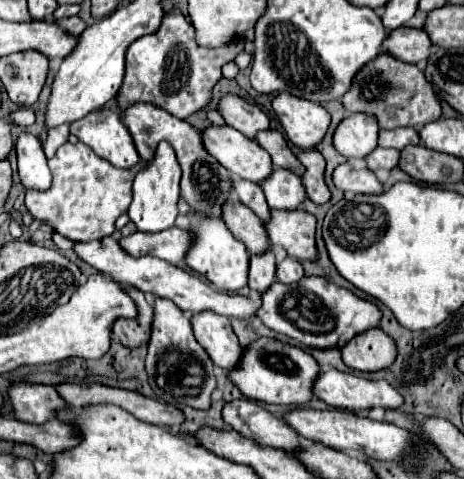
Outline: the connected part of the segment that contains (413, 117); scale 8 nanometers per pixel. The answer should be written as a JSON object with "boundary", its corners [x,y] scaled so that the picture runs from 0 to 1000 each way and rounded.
{"boundary":[[[821,115],[813,127],[800,127],[778,152],[769,152],[756,190],[744,194],[739,219],[756,236],[795,236],[821,253],[825,269],[890,265],[907,269],[925,253],[942,253],[950,236],[950,207],[938,198],[933,177],[916,165],[912,148],[894,136],[869,132],[843,115]]]}

